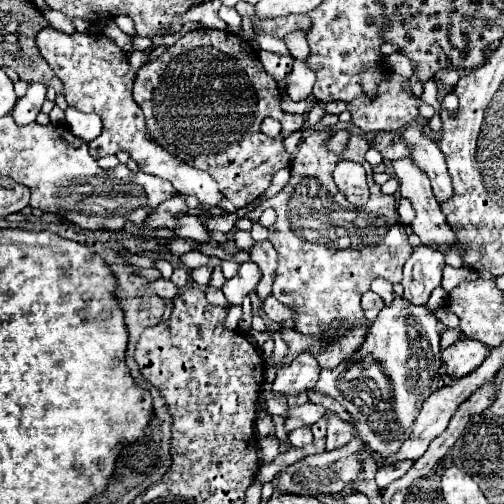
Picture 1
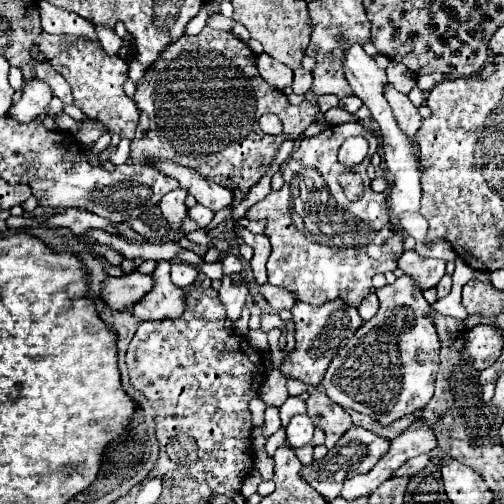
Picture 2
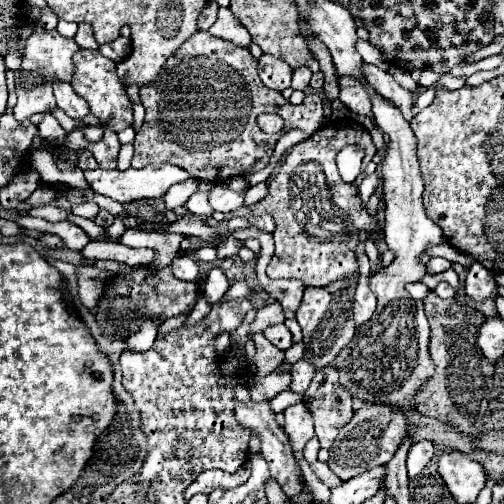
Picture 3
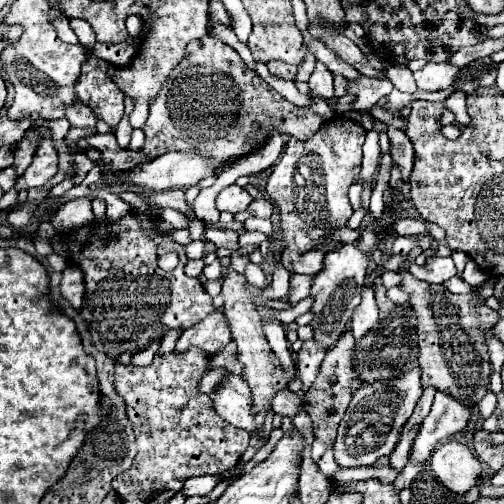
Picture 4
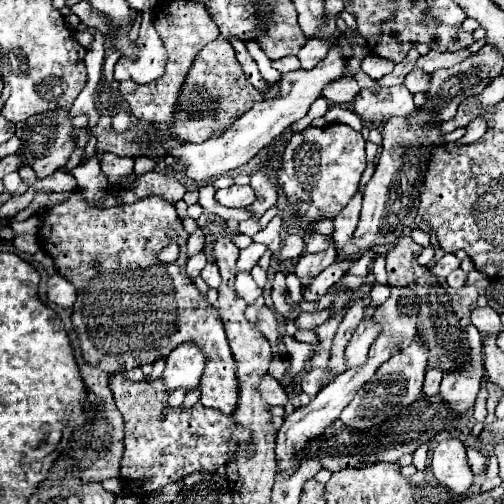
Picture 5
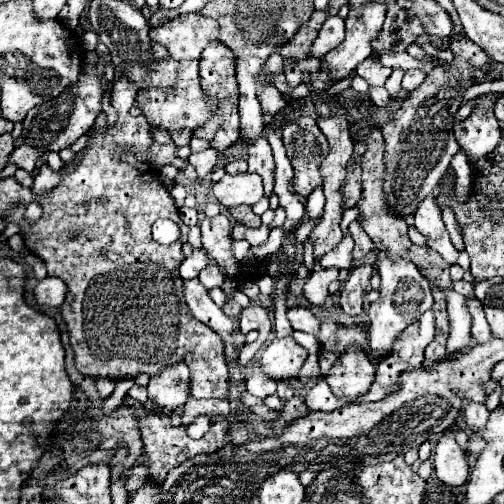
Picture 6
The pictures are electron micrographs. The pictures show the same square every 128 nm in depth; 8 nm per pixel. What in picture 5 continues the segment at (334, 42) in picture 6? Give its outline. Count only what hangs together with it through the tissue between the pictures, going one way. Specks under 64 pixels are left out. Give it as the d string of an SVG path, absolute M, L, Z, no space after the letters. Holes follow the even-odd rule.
M310 38L298 52L298 60L302 62L302 68L304 70L314 68L328 54L330 46L332 46L332 42L326 38Z

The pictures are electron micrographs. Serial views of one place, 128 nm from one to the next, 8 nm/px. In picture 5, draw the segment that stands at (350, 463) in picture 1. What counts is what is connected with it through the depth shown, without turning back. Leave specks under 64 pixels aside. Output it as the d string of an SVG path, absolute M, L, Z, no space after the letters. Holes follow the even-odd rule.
M414 338L410 346L394 354L386 364L382 364L376 370L376 374L360 388L360 392L356 392L354 400L342 410L340 422L344 422L344 426L352 430L368 430L386 418L388 408L410 406L422 390L426 366L428 366L428 344L424 344L422 338Z

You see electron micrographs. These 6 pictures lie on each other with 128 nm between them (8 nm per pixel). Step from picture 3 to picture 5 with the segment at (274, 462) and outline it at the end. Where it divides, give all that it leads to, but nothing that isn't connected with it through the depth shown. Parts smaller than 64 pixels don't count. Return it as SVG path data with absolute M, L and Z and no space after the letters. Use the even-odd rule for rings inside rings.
M72 190L68 200L48 208L42 214L42 224L38 228L40 248L56 262L56 270L68 282L76 286L76 302L72 306L72 324L78 334L80 350L86 364L100 368L106 374L126 372L134 368L142 368L144 364L154 364L158 358L168 356L176 346L190 342L196 344L206 354L206 368L200 378L200 402L204 406L222 410L232 416L238 398L238 382L236 382L236 364L232 360L232 352L228 348L228 338L224 326L220 324L220 316L214 306L204 302L198 288L186 276L186 240L188 234L182 228L182 222L176 214L176 208L160 198L146 196L132 204L116 204L112 208L86 204L84 194L80 190ZM172 226L180 240L180 256L176 262L164 264L158 260L160 250L168 246L168 238L162 228Z

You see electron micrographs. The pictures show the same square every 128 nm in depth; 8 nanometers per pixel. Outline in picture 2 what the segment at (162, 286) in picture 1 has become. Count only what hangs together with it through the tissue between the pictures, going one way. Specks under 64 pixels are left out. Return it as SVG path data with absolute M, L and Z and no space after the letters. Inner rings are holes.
M132 272L128 276L106 276L102 282L102 302L110 310L126 310L134 306L142 296L146 296L152 290L152 276Z

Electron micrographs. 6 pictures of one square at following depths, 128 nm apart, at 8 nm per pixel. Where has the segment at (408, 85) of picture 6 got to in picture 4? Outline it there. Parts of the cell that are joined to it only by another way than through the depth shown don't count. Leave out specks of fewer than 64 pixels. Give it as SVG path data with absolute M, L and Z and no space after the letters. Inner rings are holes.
M428 62L422 70L414 72L414 80L418 84L420 90L426 92L436 92L436 90L444 90L448 88L458 76L458 68L452 64L434 64Z

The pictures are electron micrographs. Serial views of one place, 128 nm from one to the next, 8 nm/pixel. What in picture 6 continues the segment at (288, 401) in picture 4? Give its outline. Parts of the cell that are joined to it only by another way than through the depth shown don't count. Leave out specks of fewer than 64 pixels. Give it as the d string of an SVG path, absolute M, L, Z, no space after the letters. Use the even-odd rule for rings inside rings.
M250 376L250 378L246 378L244 384L246 384L246 390L260 400L276 392L276 380L268 378L268 376Z

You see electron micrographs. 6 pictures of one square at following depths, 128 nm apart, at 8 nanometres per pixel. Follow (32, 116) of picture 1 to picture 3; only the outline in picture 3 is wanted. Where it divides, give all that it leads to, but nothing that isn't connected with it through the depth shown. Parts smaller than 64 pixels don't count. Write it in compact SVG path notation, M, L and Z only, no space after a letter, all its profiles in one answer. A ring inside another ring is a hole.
M42 24L34 26L32 36L28 36L28 40L24 40L22 66L14 72L18 102L16 102L12 112L14 112L16 120L26 120L36 112L52 112L52 110L56 110L52 84L54 84L54 80L64 80L64 82L72 80L72 76L74 76L72 56L78 50L80 50L80 46L74 40L62 38L56 30L46 30Z

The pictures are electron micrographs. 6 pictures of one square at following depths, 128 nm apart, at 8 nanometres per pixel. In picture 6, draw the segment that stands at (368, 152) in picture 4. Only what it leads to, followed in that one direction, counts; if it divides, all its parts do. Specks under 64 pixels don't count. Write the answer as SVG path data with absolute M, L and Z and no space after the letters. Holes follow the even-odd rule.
M346 234L344 240L336 248L332 248L332 252L328 252L328 254L322 256L320 264L324 268L336 266L340 270L352 270L352 248L354 248L354 242L352 242L350 234Z

